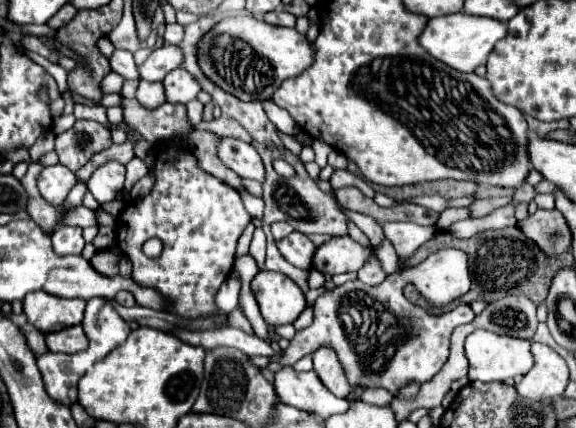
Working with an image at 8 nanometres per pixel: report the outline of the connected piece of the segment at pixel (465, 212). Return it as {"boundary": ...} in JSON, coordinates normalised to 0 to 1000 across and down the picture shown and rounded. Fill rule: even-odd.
{"boundary":[[[809,484],[780,486],[764,498],[757,528],[762,530],[762,535],[776,537],[788,519],[814,509],[816,495]]]}

